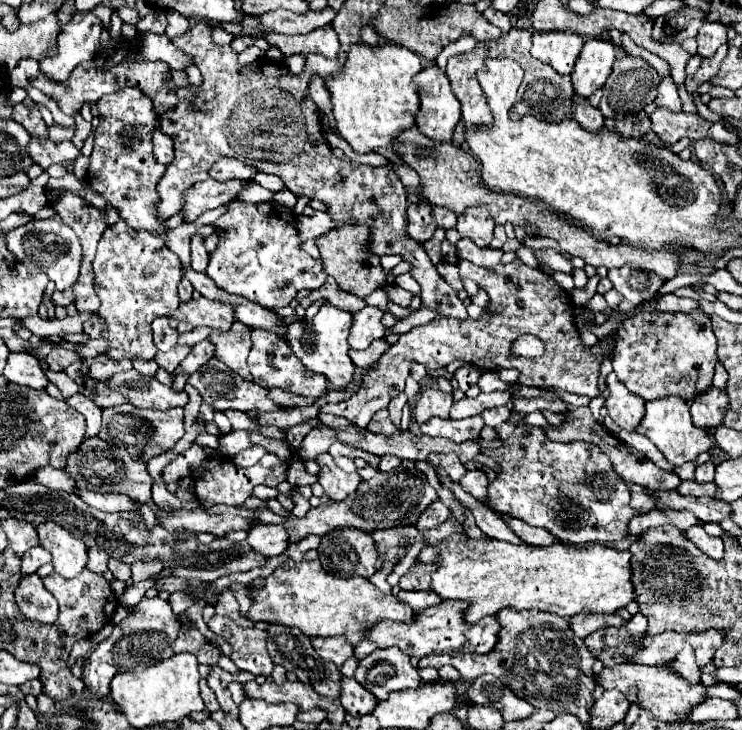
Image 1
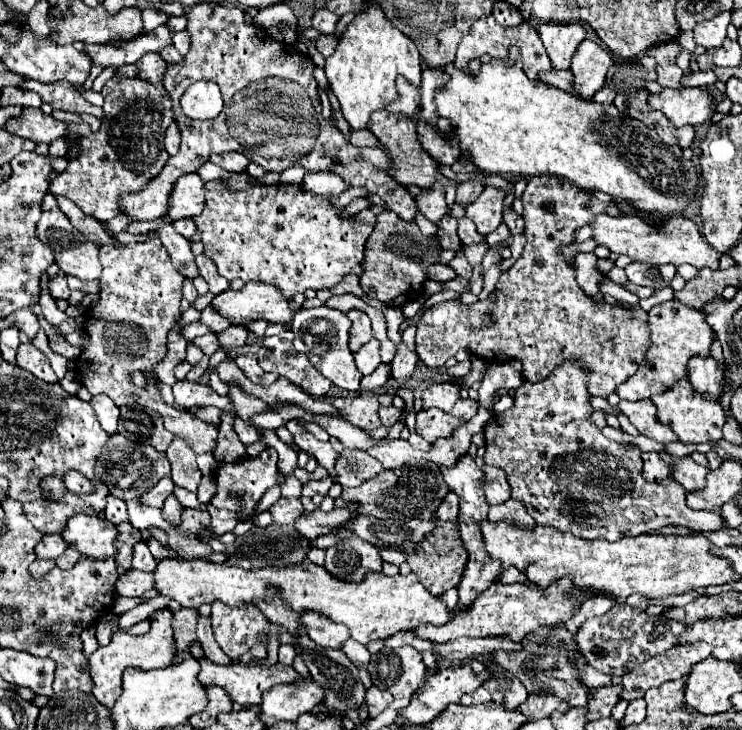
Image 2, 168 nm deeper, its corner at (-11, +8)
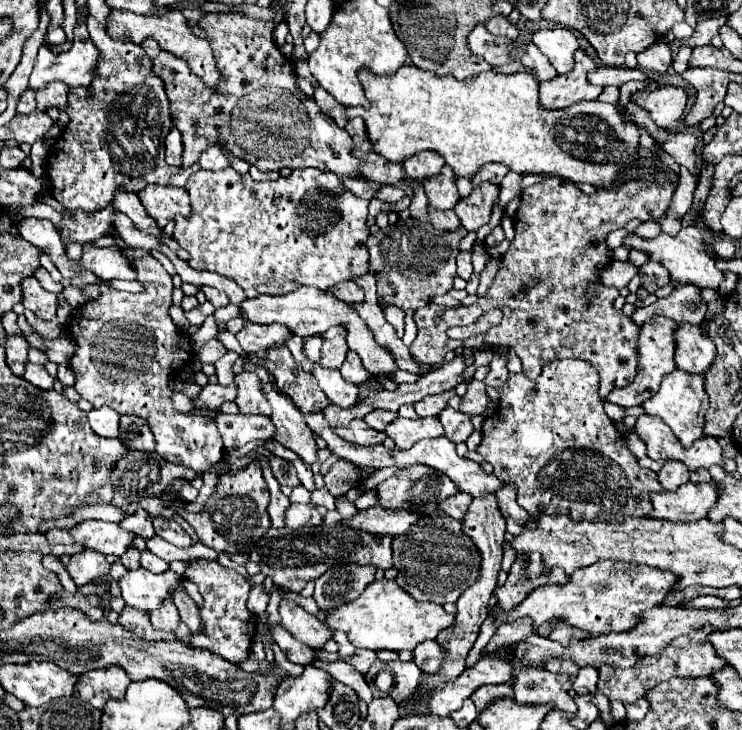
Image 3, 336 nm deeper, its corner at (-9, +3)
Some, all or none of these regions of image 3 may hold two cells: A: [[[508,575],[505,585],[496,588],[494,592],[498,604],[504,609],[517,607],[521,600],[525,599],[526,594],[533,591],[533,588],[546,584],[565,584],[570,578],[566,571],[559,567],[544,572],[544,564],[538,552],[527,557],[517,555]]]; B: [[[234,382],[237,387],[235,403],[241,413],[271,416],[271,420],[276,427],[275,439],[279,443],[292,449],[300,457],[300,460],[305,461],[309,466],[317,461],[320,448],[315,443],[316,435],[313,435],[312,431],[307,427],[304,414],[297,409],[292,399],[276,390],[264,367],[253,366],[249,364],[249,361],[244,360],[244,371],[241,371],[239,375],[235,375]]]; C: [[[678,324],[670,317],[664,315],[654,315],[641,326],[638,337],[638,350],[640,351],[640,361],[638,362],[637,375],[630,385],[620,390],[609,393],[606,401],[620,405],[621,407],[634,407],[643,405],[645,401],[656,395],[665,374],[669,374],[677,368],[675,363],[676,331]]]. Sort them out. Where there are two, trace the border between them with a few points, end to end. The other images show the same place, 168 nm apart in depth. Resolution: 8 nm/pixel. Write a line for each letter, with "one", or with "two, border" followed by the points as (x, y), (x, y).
A: one
B: two, border (244, 370), (251, 370), (262, 380), (264, 395), (269, 403), (271, 415)
C: one

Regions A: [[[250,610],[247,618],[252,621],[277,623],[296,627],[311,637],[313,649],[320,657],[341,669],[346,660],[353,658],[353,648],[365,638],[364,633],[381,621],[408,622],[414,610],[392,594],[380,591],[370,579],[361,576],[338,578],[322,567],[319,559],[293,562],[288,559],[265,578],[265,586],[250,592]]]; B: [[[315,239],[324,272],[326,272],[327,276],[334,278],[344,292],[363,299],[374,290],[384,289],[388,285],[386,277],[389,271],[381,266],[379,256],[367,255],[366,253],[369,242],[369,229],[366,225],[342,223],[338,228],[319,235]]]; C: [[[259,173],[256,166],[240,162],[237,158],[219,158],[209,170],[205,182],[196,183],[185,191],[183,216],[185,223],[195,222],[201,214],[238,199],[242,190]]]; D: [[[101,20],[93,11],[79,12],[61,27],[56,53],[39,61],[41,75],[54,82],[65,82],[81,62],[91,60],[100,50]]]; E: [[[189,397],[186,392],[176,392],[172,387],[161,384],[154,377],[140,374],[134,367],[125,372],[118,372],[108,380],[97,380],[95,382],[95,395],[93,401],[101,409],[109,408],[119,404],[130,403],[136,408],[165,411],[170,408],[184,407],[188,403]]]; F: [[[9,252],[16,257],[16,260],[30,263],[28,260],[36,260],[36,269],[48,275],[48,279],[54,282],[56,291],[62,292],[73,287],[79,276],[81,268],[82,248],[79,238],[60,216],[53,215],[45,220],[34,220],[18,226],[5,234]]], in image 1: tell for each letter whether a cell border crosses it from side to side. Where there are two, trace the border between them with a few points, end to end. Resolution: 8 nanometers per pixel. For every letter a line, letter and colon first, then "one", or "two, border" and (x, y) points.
A: two, border (311, 637), (340, 634), (353, 647)
B: one
C: two, border (209, 177), (219, 181), (232, 178), (239, 178), (241, 180), (252, 179)
D: one
E: two, border (103, 381), (104, 384), (117, 391), (127, 402)
F: one

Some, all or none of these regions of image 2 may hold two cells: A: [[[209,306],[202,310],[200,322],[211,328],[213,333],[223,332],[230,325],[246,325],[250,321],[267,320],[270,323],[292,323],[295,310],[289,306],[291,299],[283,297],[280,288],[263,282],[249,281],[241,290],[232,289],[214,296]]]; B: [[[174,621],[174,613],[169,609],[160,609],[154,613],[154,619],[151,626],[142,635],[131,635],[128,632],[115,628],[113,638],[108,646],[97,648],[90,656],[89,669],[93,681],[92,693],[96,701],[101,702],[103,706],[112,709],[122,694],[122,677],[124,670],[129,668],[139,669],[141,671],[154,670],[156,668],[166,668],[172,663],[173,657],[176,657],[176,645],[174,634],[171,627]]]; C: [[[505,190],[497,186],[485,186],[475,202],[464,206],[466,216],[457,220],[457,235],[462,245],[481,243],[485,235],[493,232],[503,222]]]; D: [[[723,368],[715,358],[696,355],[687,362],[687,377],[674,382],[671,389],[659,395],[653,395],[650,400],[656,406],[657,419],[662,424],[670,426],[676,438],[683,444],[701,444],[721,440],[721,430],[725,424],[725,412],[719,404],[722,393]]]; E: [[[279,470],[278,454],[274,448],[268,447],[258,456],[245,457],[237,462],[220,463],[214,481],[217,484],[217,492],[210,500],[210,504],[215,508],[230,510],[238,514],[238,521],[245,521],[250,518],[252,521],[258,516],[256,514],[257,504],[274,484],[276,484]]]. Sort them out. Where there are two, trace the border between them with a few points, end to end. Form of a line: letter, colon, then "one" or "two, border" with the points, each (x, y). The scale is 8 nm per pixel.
A: two, border (209, 305), (221, 316), (232, 324)
B: one
C: two, border (466, 214), (475, 228), (484, 237)
D: two, border (687, 377), (691, 386), (697, 392), (718, 399)
E: one

